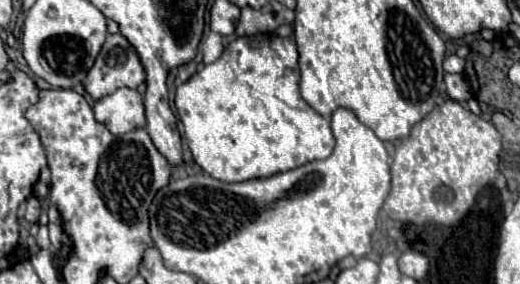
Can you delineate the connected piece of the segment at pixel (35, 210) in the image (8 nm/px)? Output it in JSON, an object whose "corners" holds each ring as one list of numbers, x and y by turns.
{"corners":[[31,196,27,200,27,212,25,212,25,220,27,222,39,222,39,214,41,214,41,204,35,196]]}

